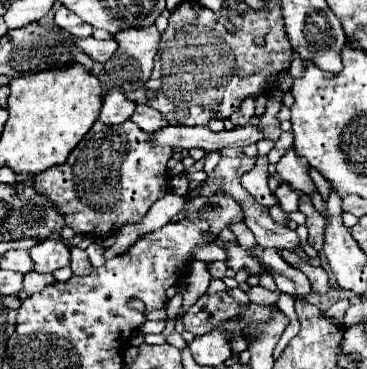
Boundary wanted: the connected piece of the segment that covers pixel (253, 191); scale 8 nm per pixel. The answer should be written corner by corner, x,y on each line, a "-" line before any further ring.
257,157
255,167
249,173
243,173
241,175
241,185
247,189
247,193
257,203
261,203
265,207
271,207
271,205
277,203
277,199
275,199
275,195
271,195
271,191
267,187
267,179
269,179
267,167
269,167
267,157

